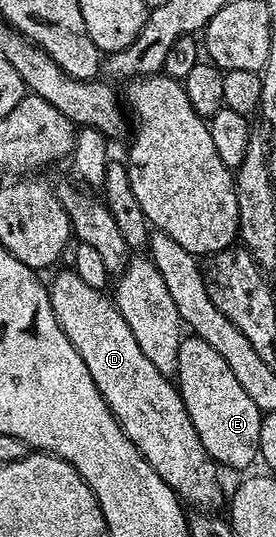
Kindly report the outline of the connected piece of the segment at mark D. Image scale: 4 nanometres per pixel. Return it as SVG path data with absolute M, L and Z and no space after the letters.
M66 269L62 271L54 280L49 280L48 290L52 309L56 313L56 321L60 321L60 329L72 341L76 353L84 357L84 365L88 365L88 373L92 373L92 381L96 381L96 389L104 397L104 401L112 409L118 424L124 429L124 433L140 449L140 453L164 477L164 481L176 492L183 504L194 509L218 509L223 506L224 495L218 488L218 483L214 480L216 464L214 458L200 445L200 437L188 417L188 409L182 400L182 394L177 386L144 357L140 345L136 345L136 337L132 337L132 329L128 329L128 321L120 313L120 309L114 304L113 298L105 290L97 291L92 289L83 279L73 271Z

